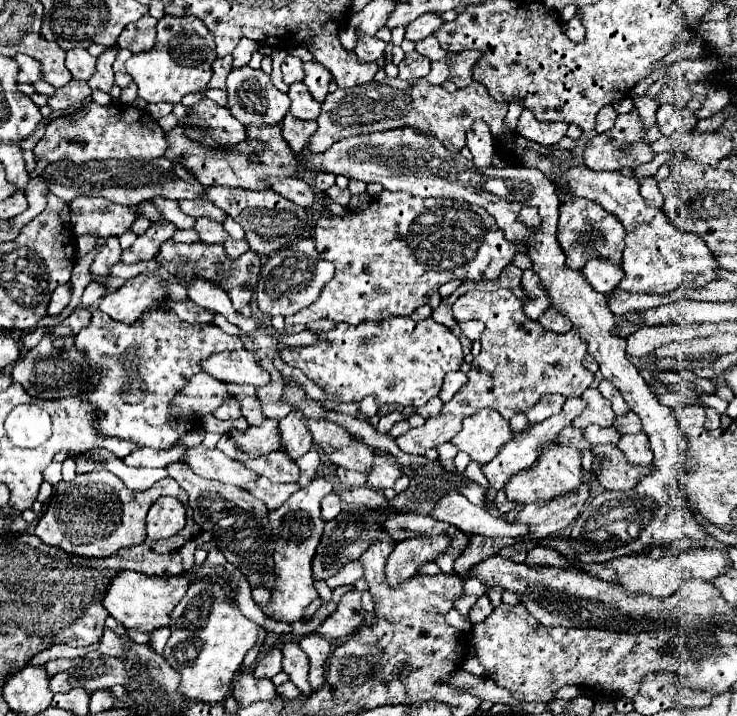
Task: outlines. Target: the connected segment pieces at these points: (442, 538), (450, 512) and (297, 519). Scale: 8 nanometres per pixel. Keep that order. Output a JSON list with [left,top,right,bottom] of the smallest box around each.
[[385,535,449,589],[431,491,529,539],[265,475,331,621]]

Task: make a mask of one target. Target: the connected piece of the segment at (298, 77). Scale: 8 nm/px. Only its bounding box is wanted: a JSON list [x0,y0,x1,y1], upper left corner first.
[281,55,305,85]

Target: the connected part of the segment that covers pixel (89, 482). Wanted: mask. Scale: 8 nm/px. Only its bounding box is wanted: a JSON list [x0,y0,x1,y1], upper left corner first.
[35,471,201,557]

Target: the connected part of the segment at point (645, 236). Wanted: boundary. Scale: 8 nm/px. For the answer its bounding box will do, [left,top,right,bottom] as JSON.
[555,165,717,293]

